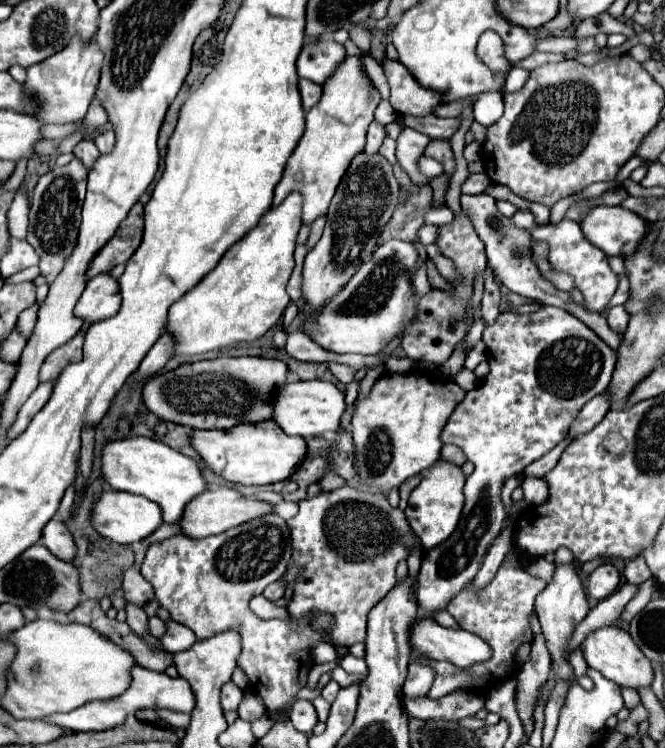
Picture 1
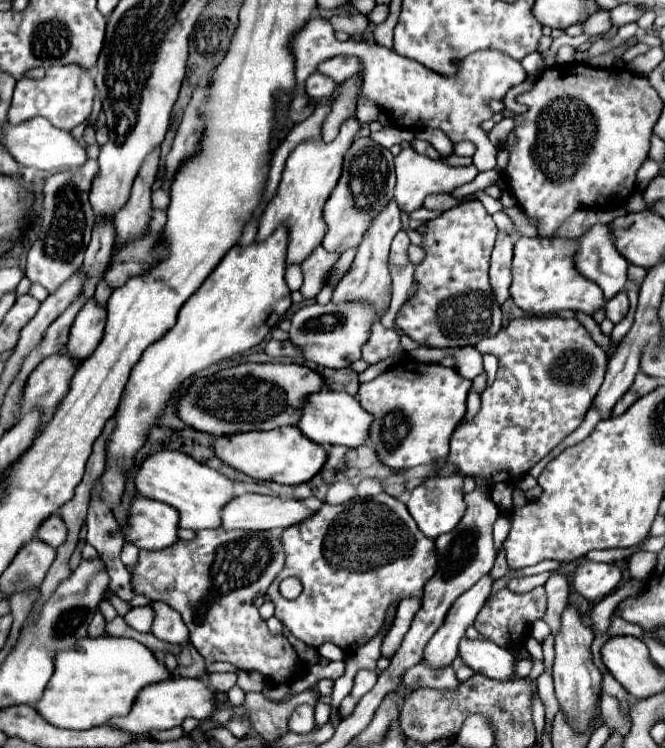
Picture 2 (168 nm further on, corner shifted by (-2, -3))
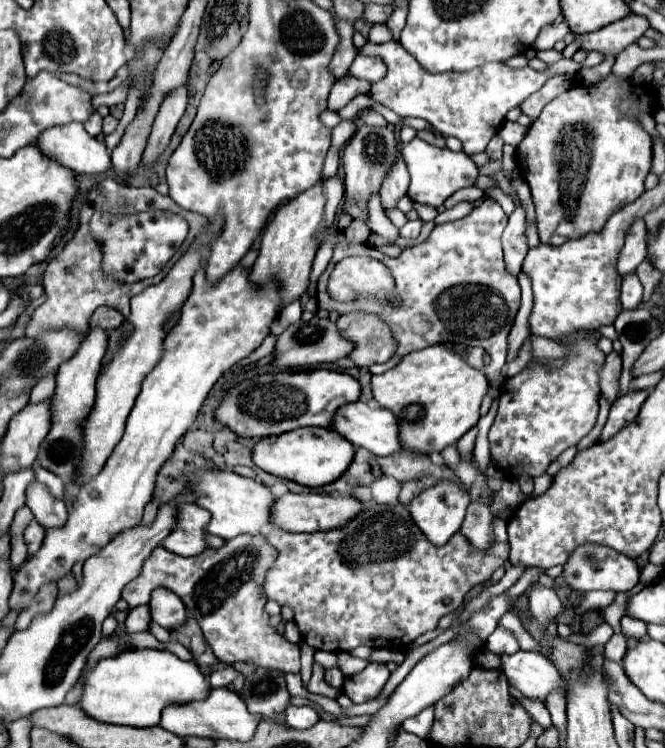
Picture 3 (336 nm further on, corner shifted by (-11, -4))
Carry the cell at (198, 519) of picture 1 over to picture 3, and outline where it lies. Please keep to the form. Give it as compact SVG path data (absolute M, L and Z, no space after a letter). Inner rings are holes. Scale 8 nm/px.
M285 494L275 502L273 508L273 526L279 526L287 532L321 532L329 528L343 528L365 508L353 496L329 496L329 494Z

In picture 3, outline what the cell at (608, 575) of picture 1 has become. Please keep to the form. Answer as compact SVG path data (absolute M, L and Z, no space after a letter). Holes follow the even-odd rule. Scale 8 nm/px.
M581 544L571 554L569 560L563 564L563 580L577 592L589 590L615 590L627 592L639 582L639 568L637 562L609 546L603 544Z

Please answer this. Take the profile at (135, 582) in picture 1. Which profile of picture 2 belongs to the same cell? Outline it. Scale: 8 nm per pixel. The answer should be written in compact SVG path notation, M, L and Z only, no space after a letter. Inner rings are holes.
M124 543L124 547L122 547L122 563L128 569L132 569L136 565L136 561L138 561L138 547L134 547L132 543Z

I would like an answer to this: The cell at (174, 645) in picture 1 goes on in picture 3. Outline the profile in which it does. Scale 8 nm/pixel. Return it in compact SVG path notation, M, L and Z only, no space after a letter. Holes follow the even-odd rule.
M155 588L151 592L149 612L151 612L151 620L167 630L181 626L183 620L187 618L187 610L185 610L183 600L167 588Z

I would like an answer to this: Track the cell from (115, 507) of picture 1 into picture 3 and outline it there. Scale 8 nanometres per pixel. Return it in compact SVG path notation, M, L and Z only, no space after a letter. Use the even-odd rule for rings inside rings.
M193 504L183 508L183 524L179 524L179 532L171 532L163 546L169 552L179 556L199 556L207 550L207 524L211 520L211 512Z

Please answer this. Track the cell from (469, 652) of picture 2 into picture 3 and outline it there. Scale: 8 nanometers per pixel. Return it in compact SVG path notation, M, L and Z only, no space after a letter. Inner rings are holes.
M519 650L515 654L501 656L503 672L525 698L545 702L553 690L565 690L559 670L541 652Z

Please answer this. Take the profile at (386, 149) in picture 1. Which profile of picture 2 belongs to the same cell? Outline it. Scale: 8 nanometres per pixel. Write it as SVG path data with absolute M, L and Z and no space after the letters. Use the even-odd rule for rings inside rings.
M388 127L388 129L382 129L378 133L372 133L370 137L378 145L390 149L392 145L398 145L402 141L412 141L414 139L414 133L412 131L406 131L406 129L400 129L400 127Z

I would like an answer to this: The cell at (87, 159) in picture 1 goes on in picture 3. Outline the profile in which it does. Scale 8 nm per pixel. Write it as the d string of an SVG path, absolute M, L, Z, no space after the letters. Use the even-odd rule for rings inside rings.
M95 110L91 116L89 116L89 120L85 122L85 128L87 128L87 132L91 132L91 136L99 136L101 134L101 114Z

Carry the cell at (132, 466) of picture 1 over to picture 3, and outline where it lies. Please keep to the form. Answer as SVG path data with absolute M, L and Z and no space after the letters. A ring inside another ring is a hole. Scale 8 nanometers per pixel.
M215 468L199 470L193 480L199 480L199 506L207 508L213 514L211 524L207 526L209 534L231 540L241 534L263 534L271 526L271 508L277 498L271 494L269 486L235 472Z

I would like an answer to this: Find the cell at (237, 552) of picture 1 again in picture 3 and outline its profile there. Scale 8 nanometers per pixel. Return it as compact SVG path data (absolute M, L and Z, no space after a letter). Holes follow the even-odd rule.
M237 536L227 540L223 548L209 548L203 556L185 558L177 556L165 548L155 548L155 552L145 560L141 574L123 588L123 600L129 608L147 604L151 592L159 586L177 592L183 598L187 610L199 622L207 644L213 648L215 656L225 662L253 662L263 668L279 668L283 672L297 674L301 670L301 652L297 644L287 642L283 636L269 626L269 614L263 610L267 596L263 594L263 582L267 566L277 558L277 550L267 544L265 536Z

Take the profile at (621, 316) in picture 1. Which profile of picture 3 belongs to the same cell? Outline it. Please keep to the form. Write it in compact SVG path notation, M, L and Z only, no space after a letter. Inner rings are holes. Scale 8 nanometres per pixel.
M627 274L623 276L623 288L621 288L621 304L625 310L637 308L641 304L641 294L643 286L637 278L637 274Z

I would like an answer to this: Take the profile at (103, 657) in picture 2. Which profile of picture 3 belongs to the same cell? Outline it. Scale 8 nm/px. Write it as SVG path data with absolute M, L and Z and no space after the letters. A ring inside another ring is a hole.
M129 650L115 658L101 660L95 670L83 674L83 698L79 706L95 720L107 724L123 724L133 728L159 726L161 712L167 706L205 700L211 684L195 662L179 660L167 650Z

